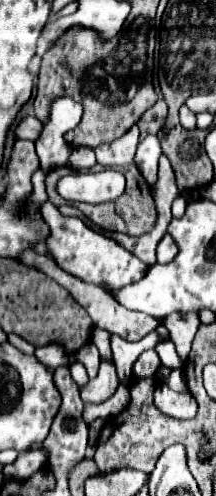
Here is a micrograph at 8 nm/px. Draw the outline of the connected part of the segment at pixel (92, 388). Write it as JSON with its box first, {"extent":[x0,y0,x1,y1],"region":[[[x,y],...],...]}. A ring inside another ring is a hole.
{"extent":[81,359,119,403],"region":[[[101,359],[99,375],[95,377],[95,381],[89,381],[87,387],[81,387],[81,395],[85,403],[103,403],[115,393],[117,387],[119,387],[119,377],[115,373],[113,361]]]}

